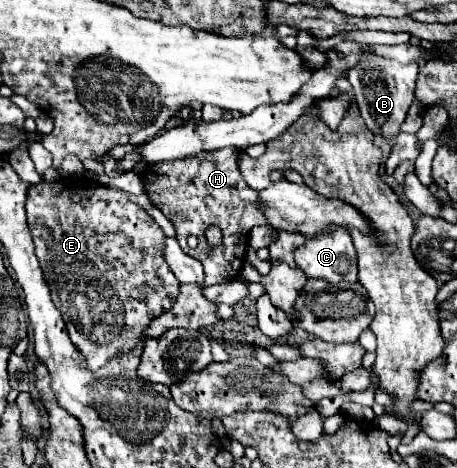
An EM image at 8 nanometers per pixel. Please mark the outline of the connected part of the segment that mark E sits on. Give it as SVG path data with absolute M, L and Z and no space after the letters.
M94 180L40 182L28 188L26 200L28 226L36 244L36 256L44 270L44 278L52 290L52 300L62 312L70 340L86 356L90 370L102 368L120 352L132 350L142 340L142 328L154 316L168 312L178 296L178 280L162 260L162 240L166 234L150 218L144 208L130 202L124 192L106 188Z

